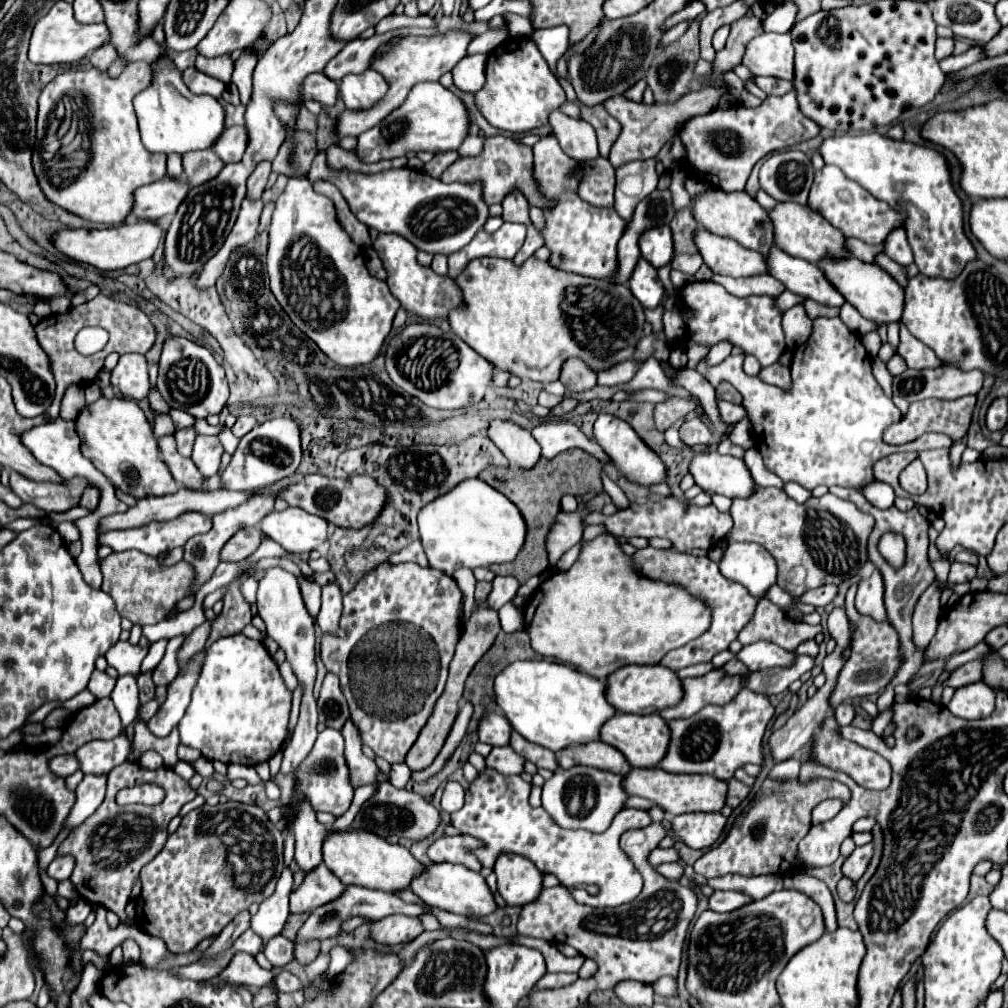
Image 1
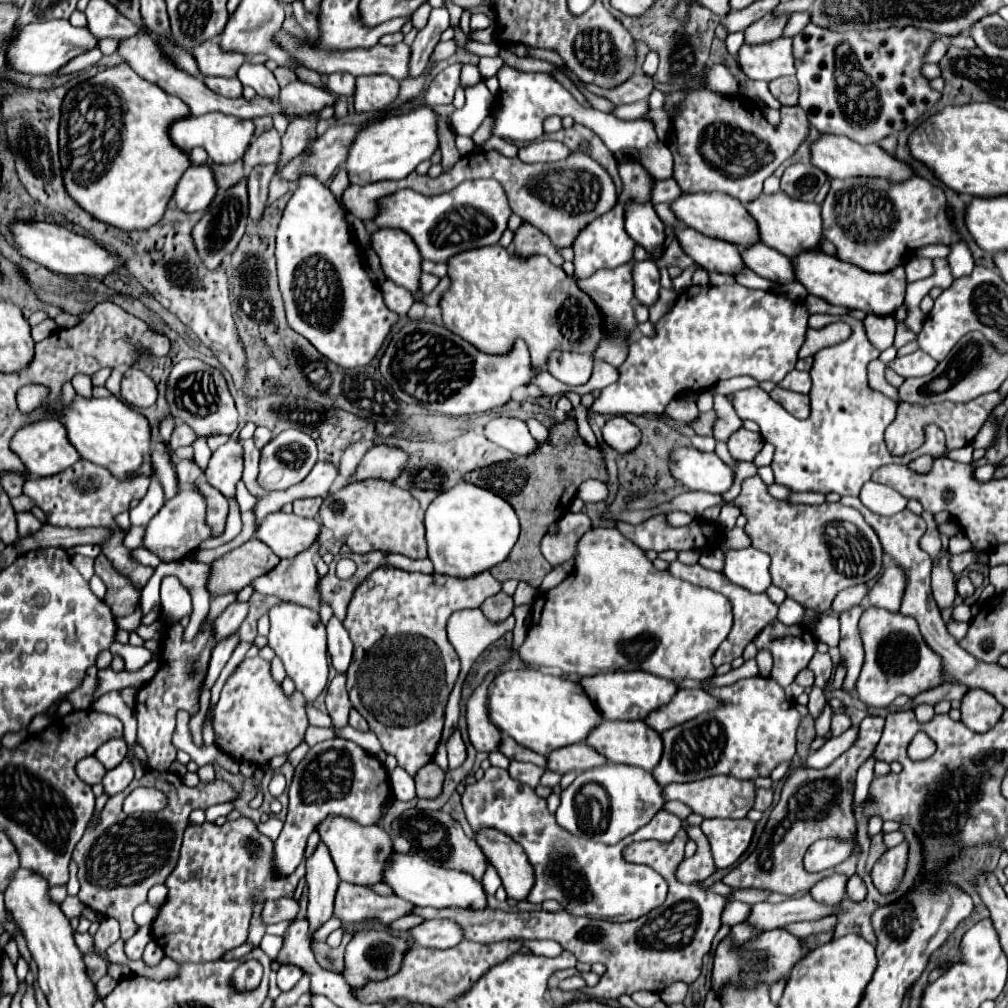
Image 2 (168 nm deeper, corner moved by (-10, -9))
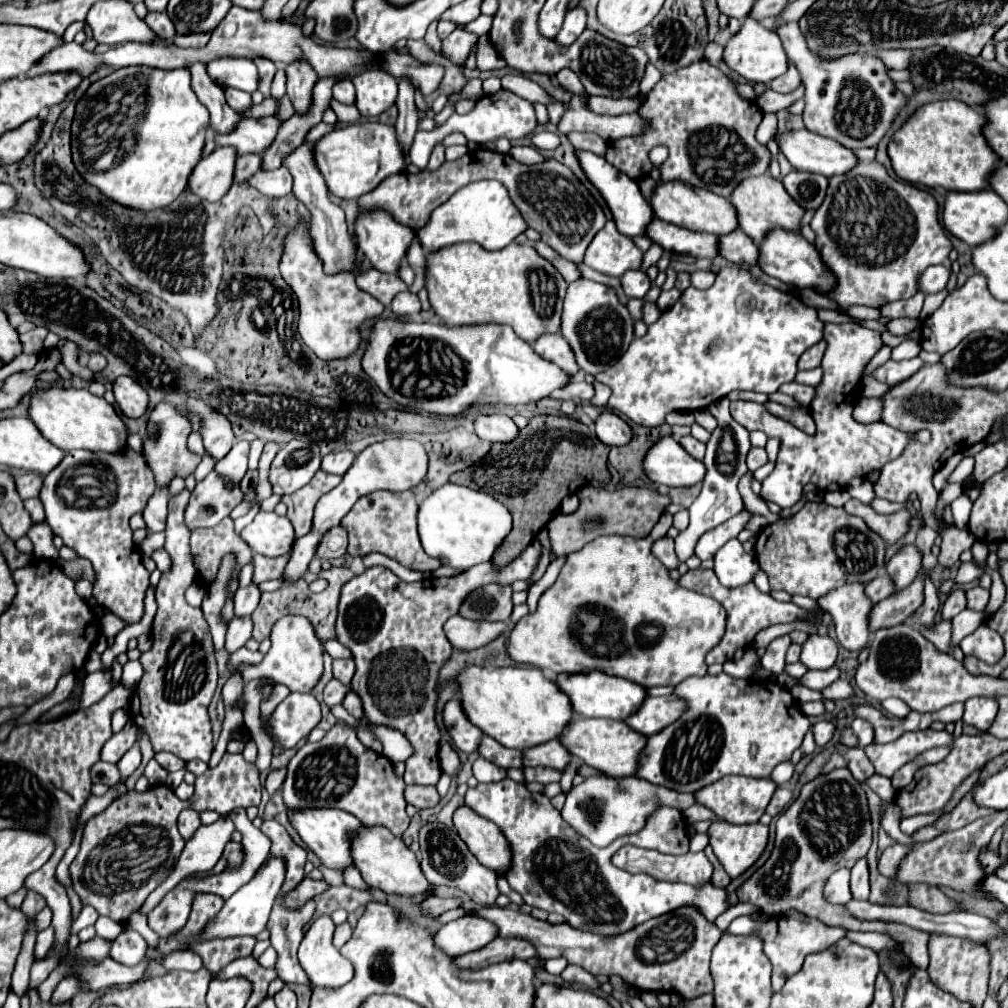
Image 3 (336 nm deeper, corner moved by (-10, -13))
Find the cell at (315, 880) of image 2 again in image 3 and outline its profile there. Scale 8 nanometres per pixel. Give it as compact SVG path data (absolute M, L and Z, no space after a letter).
M319 917L311 923L299 947L299 963L309 977L309 987L341 987L353 977L353 965L333 947L335 923Z

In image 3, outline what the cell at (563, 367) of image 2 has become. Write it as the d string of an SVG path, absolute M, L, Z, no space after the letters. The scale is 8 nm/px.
M545 333L545 337L537 337L537 341L533 341L533 349L543 359L553 361L555 365L559 365L565 373L577 375L579 367L575 363L575 355L573 355L569 343L561 335Z

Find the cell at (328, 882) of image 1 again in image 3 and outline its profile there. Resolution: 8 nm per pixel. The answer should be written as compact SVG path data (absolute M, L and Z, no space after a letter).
M431 897L423 903L423 911L425 913L431 913L431 915L441 915L449 909L455 909L455 907L461 907L463 901L459 897L447 897L447 899L441 899L441 897Z

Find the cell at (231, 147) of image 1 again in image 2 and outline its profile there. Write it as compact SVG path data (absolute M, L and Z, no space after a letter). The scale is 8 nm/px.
M269 129L251 141L249 149L245 151L245 155L241 159L243 159L243 165L247 169L251 169L257 165L275 163L279 159L279 151L281 151L279 133L275 129Z

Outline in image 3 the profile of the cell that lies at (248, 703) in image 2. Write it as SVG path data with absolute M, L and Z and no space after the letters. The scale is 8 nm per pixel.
M291 693L269 717L273 733L283 749L295 747L321 721L319 701L311 693Z

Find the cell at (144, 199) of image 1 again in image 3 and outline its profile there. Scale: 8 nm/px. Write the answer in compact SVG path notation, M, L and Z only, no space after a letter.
M217 147L209 157L201 159L189 179L189 189L201 199L219 201L233 183L237 149Z

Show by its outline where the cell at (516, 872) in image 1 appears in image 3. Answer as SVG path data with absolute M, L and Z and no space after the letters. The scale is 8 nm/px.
M467 805L457 807L453 813L453 825L481 865L493 869L499 875L509 869L511 851L497 825L473 813Z

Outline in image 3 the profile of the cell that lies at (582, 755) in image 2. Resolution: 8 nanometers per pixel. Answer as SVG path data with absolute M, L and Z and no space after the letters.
M547 741L545 745L537 745L533 749L523 751L523 767L553 767L563 771L565 765L571 761L569 751L559 745L559 741Z

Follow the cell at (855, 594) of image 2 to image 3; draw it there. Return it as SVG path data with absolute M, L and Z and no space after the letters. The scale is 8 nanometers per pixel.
M881 573L881 575L875 577L871 583L867 583L865 593L867 593L867 597L869 597L873 603L881 601L881 599L885 599L885 597L889 597L889 595L893 593L893 579L891 579L887 573Z

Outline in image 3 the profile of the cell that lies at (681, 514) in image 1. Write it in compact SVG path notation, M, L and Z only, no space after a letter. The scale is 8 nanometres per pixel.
M663 537L659 541L653 543L653 555L667 567L667 569L675 569L675 549L673 549L673 539L671 537Z

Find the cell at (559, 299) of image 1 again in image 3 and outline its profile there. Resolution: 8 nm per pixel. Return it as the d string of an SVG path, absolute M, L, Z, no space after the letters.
M513 241L499 251L485 251L481 245L461 243L427 255L425 289L433 311L447 325L511 325L521 339L533 343L543 333L559 333L567 283L531 243L521 245Z

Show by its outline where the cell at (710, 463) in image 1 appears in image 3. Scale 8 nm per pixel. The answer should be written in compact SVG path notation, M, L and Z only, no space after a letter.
M671 435L649 447L643 469L655 485L667 487L691 487L705 477L705 465L693 459Z

